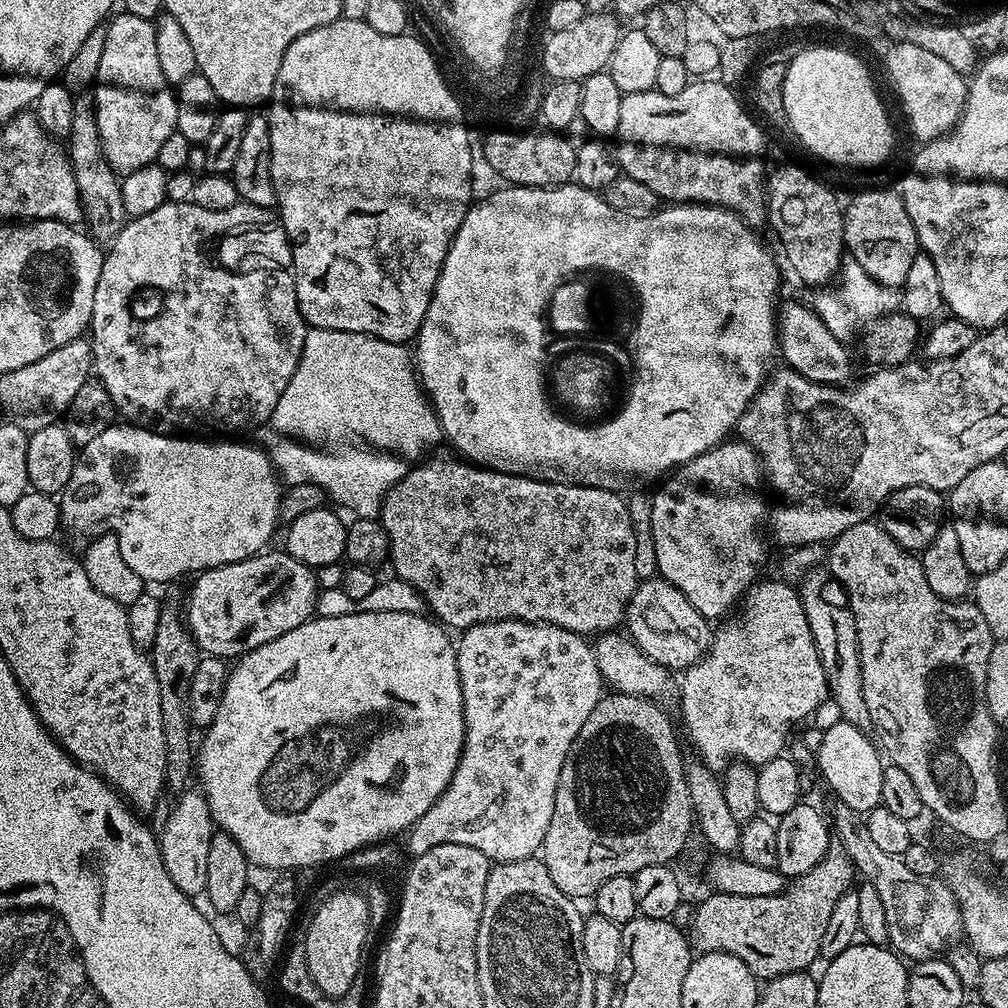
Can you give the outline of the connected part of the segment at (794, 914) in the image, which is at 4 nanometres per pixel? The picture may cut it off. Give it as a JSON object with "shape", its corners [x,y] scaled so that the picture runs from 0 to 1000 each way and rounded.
{"shape":[[[822,843],[812,859],[800,867],[789,870],[777,885],[753,889],[752,891],[736,891],[725,889],[722,885],[707,884],[693,898],[688,900],[687,913],[683,916],[681,928],[684,937],[691,945],[719,944],[728,946],[728,950],[736,950],[740,958],[750,967],[751,973],[761,974],[776,966],[796,964],[805,961],[805,956],[812,952],[815,938],[815,927],[819,924],[819,915],[823,915],[823,906],[835,887],[846,880],[847,862],[845,853],[836,843]]]}

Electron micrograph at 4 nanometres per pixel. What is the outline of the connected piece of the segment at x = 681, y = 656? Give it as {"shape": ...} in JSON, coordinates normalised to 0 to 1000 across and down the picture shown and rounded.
{"shape":[[[648,573],[632,578],[619,607],[622,630],[650,658],[662,665],[678,665],[697,653],[706,641],[707,624],[673,584],[660,575]]]}

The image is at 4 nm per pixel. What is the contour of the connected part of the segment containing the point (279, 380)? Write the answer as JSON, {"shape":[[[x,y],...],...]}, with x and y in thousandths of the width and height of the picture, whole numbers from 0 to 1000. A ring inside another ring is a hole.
{"shape":[[[164,200],[149,212],[130,215],[106,243],[101,272],[97,272],[97,288],[93,288],[89,340],[94,372],[105,383],[105,391],[109,391],[116,410],[124,418],[136,425],[164,431],[234,431],[230,429],[257,426],[266,420],[268,411],[272,411],[272,403],[276,403],[276,395],[280,395],[280,387],[284,387],[288,375],[292,375],[292,367],[296,367],[307,326],[296,304],[294,275],[281,266],[213,266],[202,259],[198,245],[205,238],[213,239],[237,227],[243,220],[262,220],[267,214],[267,207],[241,200],[224,208],[203,208],[189,200]],[[141,284],[163,290],[166,307],[145,325],[133,327],[133,333],[137,335],[141,331],[143,335],[151,333],[157,337],[133,341],[131,337],[123,337],[121,321],[113,325],[111,315],[115,306],[119,306],[119,319],[121,315],[127,315],[127,312],[123,313],[123,306]]]}

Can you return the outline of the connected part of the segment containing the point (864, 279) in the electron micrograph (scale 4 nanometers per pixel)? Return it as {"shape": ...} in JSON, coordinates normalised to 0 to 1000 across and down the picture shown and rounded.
{"shape":[[[840,255],[833,263],[830,276],[815,287],[811,287],[804,297],[804,304],[809,308],[819,325],[832,337],[841,339],[850,329],[869,320],[877,313],[884,313],[892,305],[892,291],[867,279],[863,272],[852,264],[849,257]]]}

